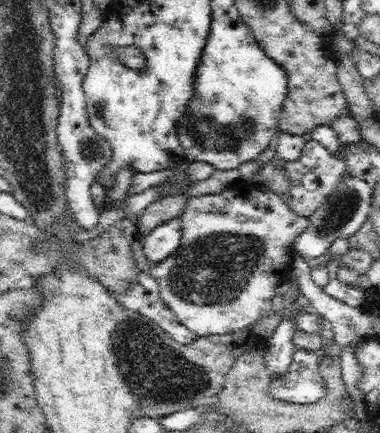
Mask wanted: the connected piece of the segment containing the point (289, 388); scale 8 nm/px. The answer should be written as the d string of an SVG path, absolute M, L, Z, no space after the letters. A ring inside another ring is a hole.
M297 347L287 373L270 379L269 394L286 402L318 402L327 391L326 380L320 372L320 353Z

